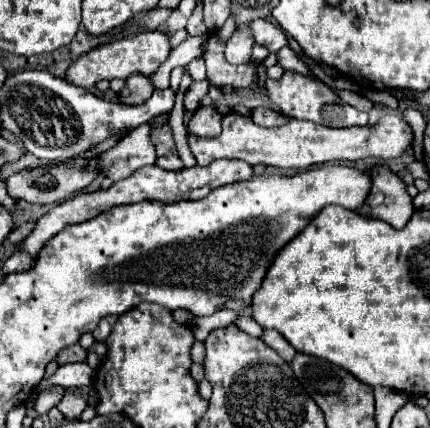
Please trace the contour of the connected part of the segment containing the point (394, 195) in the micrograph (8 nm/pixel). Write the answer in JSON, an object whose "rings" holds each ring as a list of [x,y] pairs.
{"rings":[[[376,168],[372,174],[372,186],[380,192],[384,192],[386,200],[382,206],[378,206],[378,218],[394,226],[396,230],[404,228],[410,220],[414,208],[412,198],[406,192],[406,184],[400,176],[392,174],[388,168]]]}

